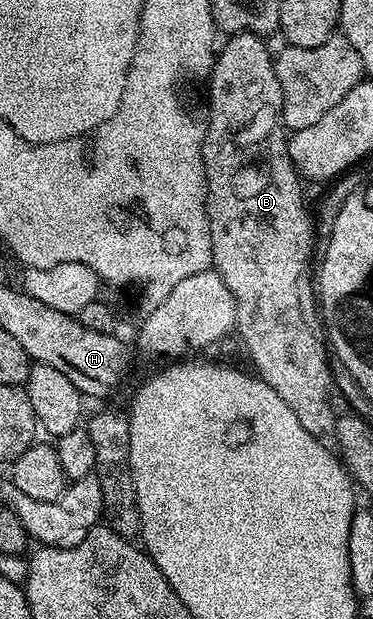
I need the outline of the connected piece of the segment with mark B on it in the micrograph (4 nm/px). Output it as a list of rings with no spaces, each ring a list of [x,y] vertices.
[[[243,31],[237,35],[228,35],[219,48],[218,54],[215,56],[210,78],[208,83],[208,107],[212,112],[208,115],[208,123],[204,127],[204,144],[202,145],[202,157],[204,158],[204,208],[208,214],[208,224],[210,225],[210,237],[212,238],[212,267],[222,277],[222,281],[226,283],[226,289],[230,291],[236,302],[236,325],[235,334],[240,334],[240,339],[244,342],[244,347],[248,350],[248,355],[252,358],[255,374],[263,379],[265,383],[274,389],[274,393],[278,393],[278,397],[282,397],[282,401],[286,401],[286,405],[290,405],[290,409],[294,409],[294,417],[298,417],[298,422],[302,424],[302,429],[306,429],[306,433],[310,433],[314,438],[321,441],[328,441],[335,436],[336,418],[330,411],[330,397],[328,392],[333,390],[332,375],[328,372],[328,359],[324,356],[325,344],[316,340],[316,335],[312,332],[312,327],[308,324],[308,319],[304,316],[304,307],[300,304],[300,274],[304,271],[308,259],[313,258],[314,244],[314,219],[310,214],[308,216],[308,207],[304,204],[304,191],[300,188],[302,184],[301,176],[296,170],[294,161],[288,152],[288,135],[286,128],[280,118],[280,110],[282,109],[282,85],[278,85],[278,73],[274,62],[273,52],[268,52],[268,47],[263,38],[249,31]]]

